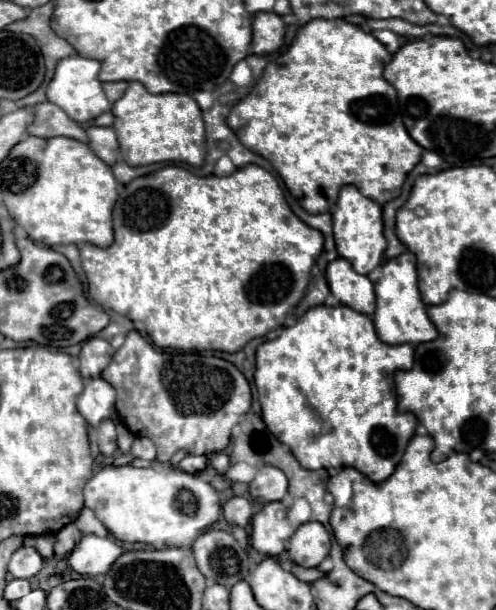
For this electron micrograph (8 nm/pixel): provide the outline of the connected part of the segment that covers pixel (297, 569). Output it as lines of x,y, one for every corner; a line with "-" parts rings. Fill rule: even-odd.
295,563
291,567
291,571
297,578
307,583
311,583
316,581
317,579
325,577
325,574
317,570
316,568
308,569
301,567

